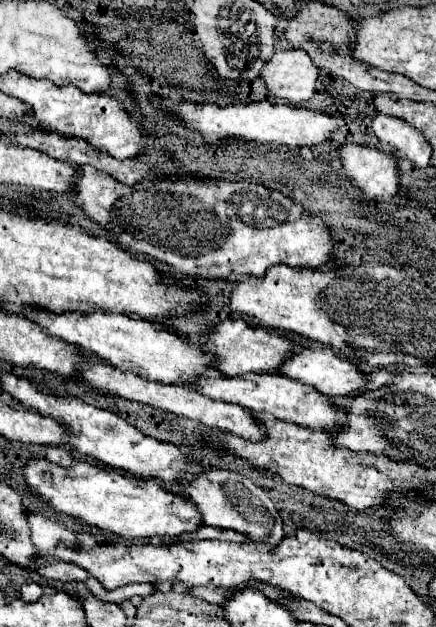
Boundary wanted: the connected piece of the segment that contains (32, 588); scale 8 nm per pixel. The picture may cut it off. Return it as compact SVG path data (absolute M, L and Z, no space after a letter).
M22 583L22 599L28 603L34 603L42 595L42 587L38 583Z

